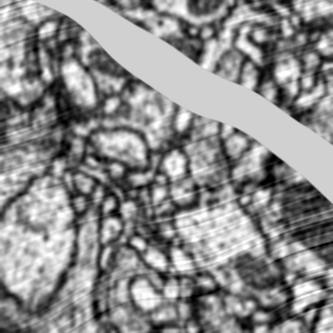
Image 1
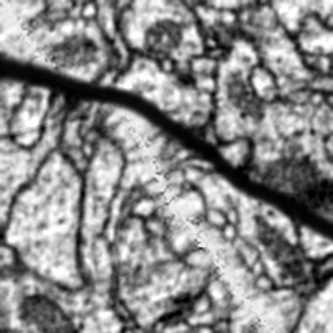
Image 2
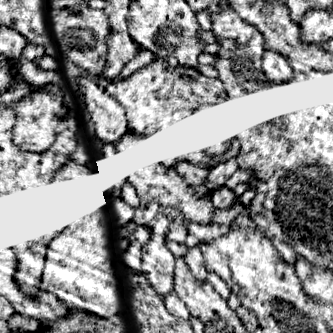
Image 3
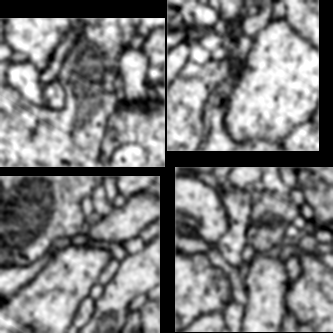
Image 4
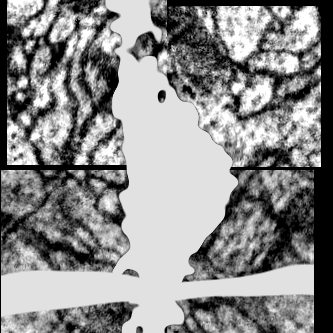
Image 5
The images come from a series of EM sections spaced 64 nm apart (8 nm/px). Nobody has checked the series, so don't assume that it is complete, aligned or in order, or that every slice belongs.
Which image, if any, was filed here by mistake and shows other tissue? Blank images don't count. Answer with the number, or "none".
none

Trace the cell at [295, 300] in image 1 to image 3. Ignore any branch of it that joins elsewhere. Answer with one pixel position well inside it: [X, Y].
[327, 289]

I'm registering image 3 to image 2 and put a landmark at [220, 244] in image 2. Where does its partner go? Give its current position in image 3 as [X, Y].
[225, 314]

